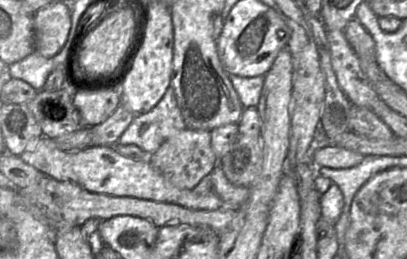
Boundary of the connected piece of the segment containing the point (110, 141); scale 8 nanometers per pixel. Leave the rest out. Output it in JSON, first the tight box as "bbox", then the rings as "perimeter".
{"bbox":[89,103,134,145],"perimeter":[[[122,103],[102,123],[89,126],[92,130],[92,145],[114,145],[126,128],[130,125],[134,114]]]}

